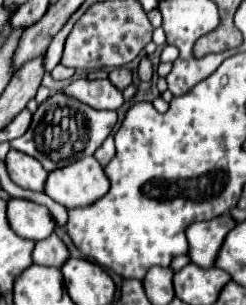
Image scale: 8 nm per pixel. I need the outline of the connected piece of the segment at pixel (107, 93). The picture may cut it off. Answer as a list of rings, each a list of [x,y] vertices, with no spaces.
[[[75,80],[65,88],[65,94],[71,98],[79,98],[81,102],[97,108],[97,110],[117,110],[124,104],[121,92],[107,80]]]

